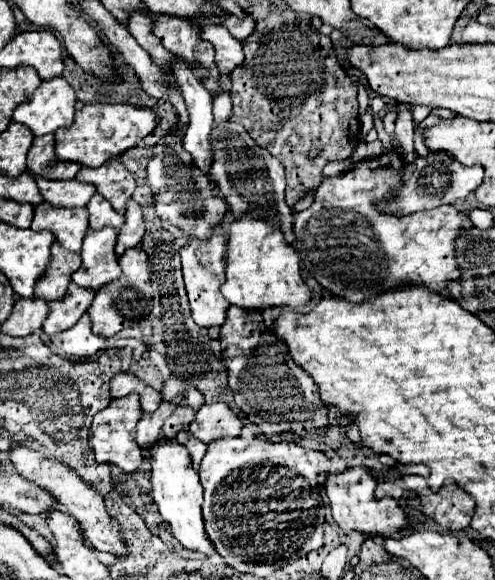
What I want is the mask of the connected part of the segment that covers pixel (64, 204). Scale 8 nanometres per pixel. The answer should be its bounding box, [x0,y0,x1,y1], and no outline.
[34,176,96,208]

